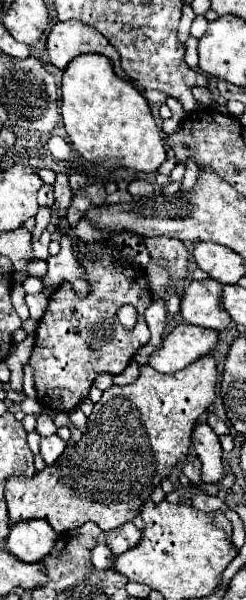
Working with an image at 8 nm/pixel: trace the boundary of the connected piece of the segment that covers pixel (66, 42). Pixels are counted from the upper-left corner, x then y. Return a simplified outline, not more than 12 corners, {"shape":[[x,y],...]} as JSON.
{"shape":[[77,20],[59,22],[47,36],[53,66],[75,56],[103,54],[119,78],[133,84],[117,50],[95,28]]}

